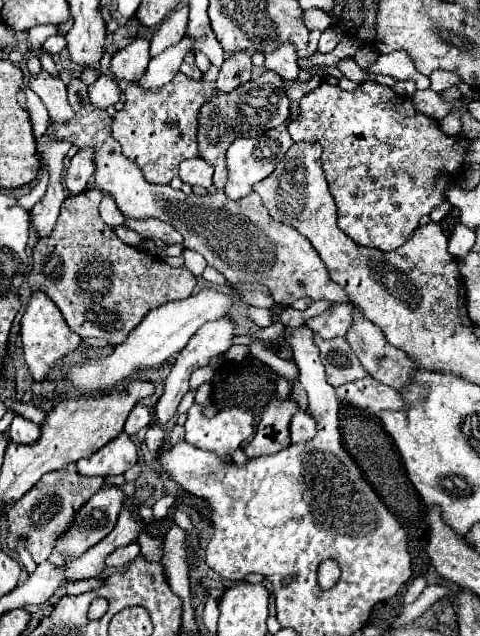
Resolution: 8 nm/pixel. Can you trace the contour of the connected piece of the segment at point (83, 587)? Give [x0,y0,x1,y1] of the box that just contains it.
[63,578,101,594]

